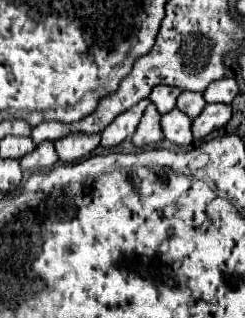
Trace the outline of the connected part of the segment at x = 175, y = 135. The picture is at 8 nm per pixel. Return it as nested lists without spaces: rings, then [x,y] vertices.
[[[173,109],[161,117],[161,127],[165,133],[165,139],[177,145],[191,145],[193,143],[193,131],[191,131],[191,119],[181,109]]]

